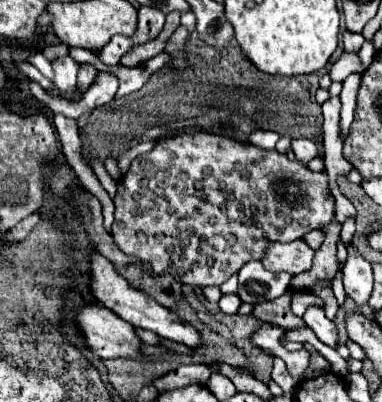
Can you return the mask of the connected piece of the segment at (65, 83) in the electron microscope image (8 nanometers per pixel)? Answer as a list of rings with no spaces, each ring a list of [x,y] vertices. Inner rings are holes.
[[[70,56],[66,58],[58,58],[52,62],[54,72],[56,72],[56,88],[60,92],[62,98],[66,100],[74,100],[74,90],[76,90],[76,72],[80,68],[78,62],[74,62]]]

